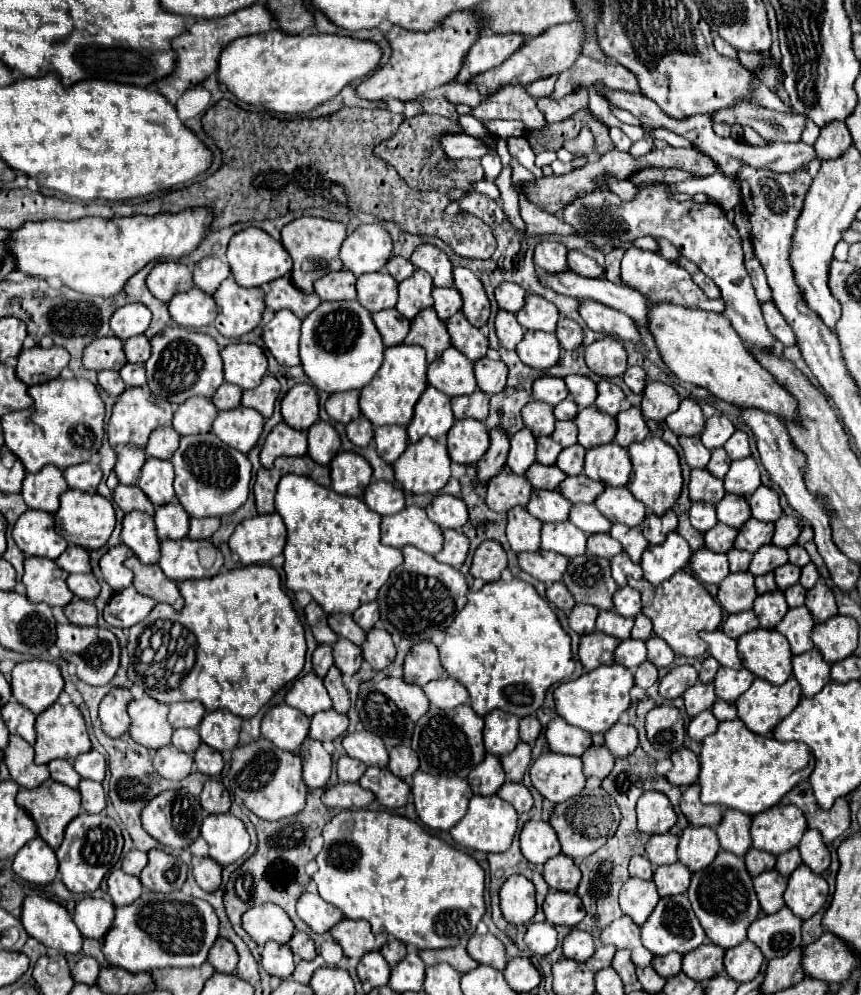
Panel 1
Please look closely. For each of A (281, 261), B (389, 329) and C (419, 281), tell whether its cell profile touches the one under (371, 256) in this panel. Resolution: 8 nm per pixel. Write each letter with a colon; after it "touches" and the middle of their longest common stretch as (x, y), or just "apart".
A: apart
B: apart
C: apart

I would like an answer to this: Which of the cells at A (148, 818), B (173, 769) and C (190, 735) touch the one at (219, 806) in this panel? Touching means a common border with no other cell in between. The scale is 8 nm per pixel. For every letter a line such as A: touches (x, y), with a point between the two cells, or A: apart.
A: touches (200, 805)
B: apart
C: apart

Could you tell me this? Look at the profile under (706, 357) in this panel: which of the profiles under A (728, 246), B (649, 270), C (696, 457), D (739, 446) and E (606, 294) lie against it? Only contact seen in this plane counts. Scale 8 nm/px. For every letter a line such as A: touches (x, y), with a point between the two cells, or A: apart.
A: touches (734, 329)
B: touches (685, 306)
C: apart
D: apart
E: touches (647, 313)

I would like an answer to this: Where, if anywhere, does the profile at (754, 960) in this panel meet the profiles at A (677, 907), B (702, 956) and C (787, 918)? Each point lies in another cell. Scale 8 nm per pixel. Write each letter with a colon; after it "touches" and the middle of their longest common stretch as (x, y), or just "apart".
A: apart
B: touches (723, 962)
C: touches (758, 947)

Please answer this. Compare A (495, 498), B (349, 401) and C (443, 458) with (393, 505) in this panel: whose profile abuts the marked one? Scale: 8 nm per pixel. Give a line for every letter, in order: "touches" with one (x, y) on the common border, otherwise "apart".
A: apart
B: apart
C: touches (399, 485)

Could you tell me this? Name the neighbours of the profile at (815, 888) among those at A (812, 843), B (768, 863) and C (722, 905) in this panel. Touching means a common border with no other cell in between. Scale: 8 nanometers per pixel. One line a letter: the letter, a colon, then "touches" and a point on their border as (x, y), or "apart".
A: touches (813, 870)
B: apart
C: apart

